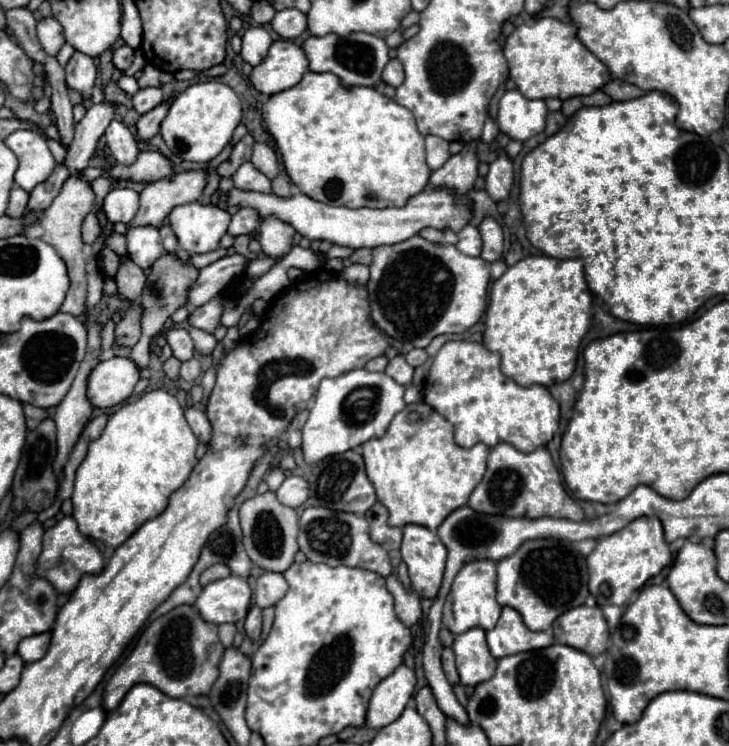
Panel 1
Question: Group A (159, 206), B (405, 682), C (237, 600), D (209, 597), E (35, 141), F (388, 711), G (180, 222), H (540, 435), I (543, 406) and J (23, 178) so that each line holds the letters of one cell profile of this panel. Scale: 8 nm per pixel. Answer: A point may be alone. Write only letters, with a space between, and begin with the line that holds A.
A
B F
C D
E J
G
H I

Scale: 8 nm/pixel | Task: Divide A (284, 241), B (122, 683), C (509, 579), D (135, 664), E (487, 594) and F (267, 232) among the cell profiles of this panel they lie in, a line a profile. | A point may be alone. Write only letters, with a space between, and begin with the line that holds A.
A F
B D
C
E

